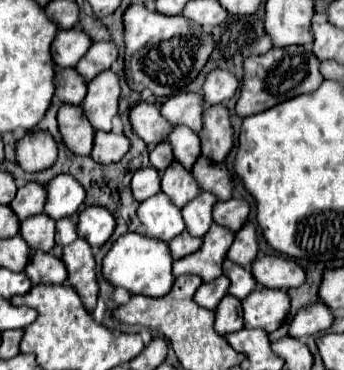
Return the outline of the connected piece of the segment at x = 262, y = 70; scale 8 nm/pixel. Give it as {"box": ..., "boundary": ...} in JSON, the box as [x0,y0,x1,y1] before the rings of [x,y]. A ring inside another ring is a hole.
{"box":[236,45,324,117],"boundary":[[[302,45],[272,49],[266,55],[254,55],[244,61],[244,79],[240,99],[236,103],[236,113],[240,117],[248,117],[260,111],[266,111],[278,103],[294,99],[302,93],[310,93],[324,81],[320,73],[318,57]]]}

